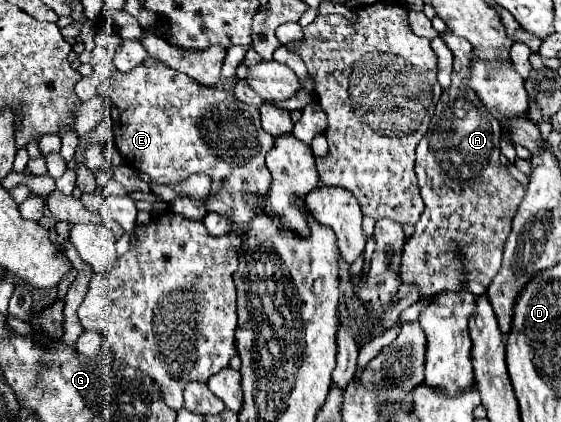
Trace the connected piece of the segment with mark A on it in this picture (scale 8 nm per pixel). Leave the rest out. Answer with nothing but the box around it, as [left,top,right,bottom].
[400,32,526,296]

